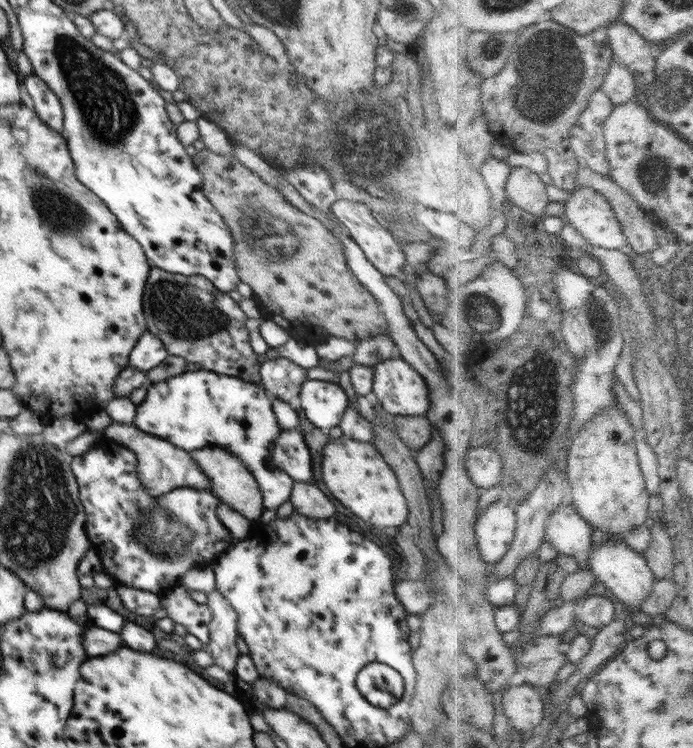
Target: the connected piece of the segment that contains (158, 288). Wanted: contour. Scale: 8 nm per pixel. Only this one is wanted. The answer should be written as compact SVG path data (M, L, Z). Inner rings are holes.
M155 267L150 270L142 300L147 332L153 334L158 340L162 340L162 344L166 346L170 355L180 356L187 363L200 364L202 368L208 371L235 376L263 387L259 373L261 364L258 361L258 354L251 347L249 332L245 327L248 318L238 307L238 303L230 300L226 293L224 294L216 287L210 286L208 288L208 284L204 284L204 290L201 291L192 285L192 280L188 280L188 276L171 274Z

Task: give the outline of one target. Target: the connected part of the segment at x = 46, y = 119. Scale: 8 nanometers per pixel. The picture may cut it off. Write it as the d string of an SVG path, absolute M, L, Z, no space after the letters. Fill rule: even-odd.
M33 73L28 77L22 77L22 83L34 101L36 114L50 129L61 134L63 132L63 108L56 94Z

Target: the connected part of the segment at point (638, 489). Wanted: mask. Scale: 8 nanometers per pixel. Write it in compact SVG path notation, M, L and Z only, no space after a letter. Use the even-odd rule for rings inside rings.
M615 402L591 422L569 451L568 475L574 503L580 514L606 534L623 537L650 518L650 494L647 477L639 459L636 428L620 403Z

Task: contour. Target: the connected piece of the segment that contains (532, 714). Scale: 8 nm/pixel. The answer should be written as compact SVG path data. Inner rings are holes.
M527 682L508 688L501 705L516 731L536 732L546 718L546 702L536 686Z

